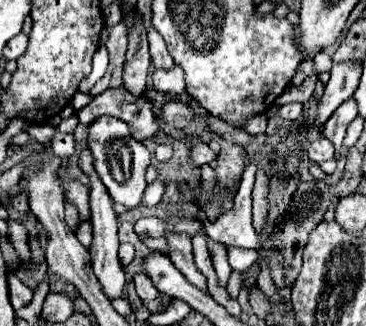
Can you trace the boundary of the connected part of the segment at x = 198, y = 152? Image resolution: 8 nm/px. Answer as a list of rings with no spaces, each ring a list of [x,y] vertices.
[[[196,144],[192,150],[192,158],[202,166],[202,164],[210,164],[212,160],[216,160],[218,154],[214,150],[210,150],[208,144]]]

